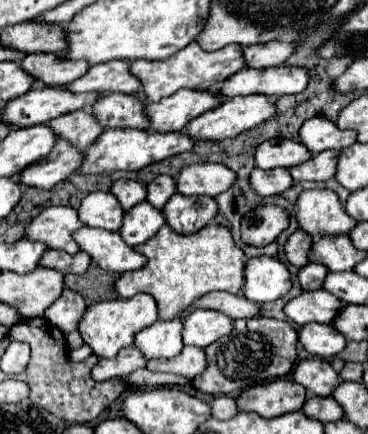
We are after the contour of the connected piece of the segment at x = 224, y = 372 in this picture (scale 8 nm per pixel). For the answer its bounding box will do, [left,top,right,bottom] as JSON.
[191,318,297,394]

